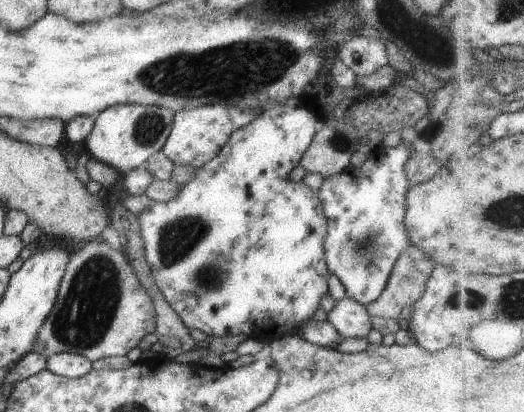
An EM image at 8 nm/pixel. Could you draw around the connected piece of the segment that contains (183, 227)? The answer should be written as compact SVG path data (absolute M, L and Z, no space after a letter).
M282 102L264 108L260 115L254 117L243 127L232 131L228 140L218 149L218 152L201 167L195 168L194 177L182 185L180 191L168 202L153 202L141 214L137 214L140 236L142 237L144 254L151 275L160 289L164 300L174 310L186 328L196 328L207 336L223 337L226 335L241 335L245 338L255 338L258 341L281 337L298 331L299 324L312 316L319 307L320 298L327 293L327 276L329 273L325 263L324 239L326 238L326 217L317 191L304 186L300 181L292 182L288 173L297 165L302 153L310 144L319 123L310 109L310 102Z

